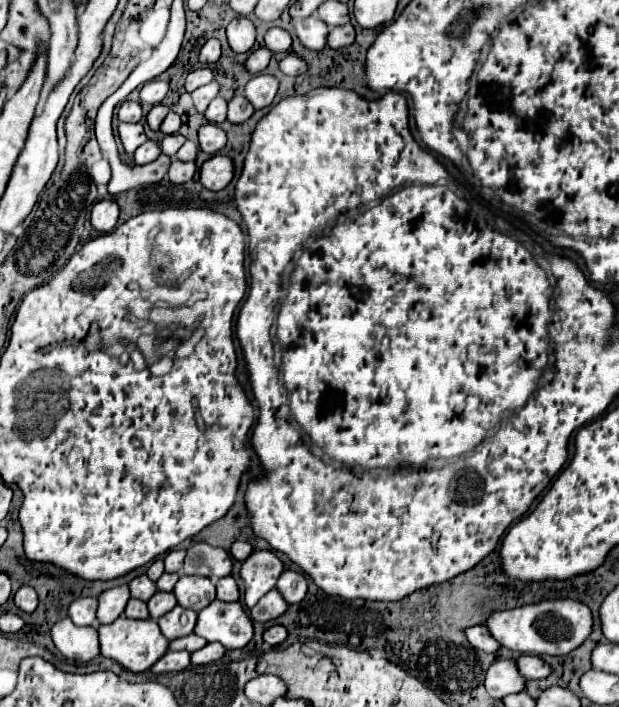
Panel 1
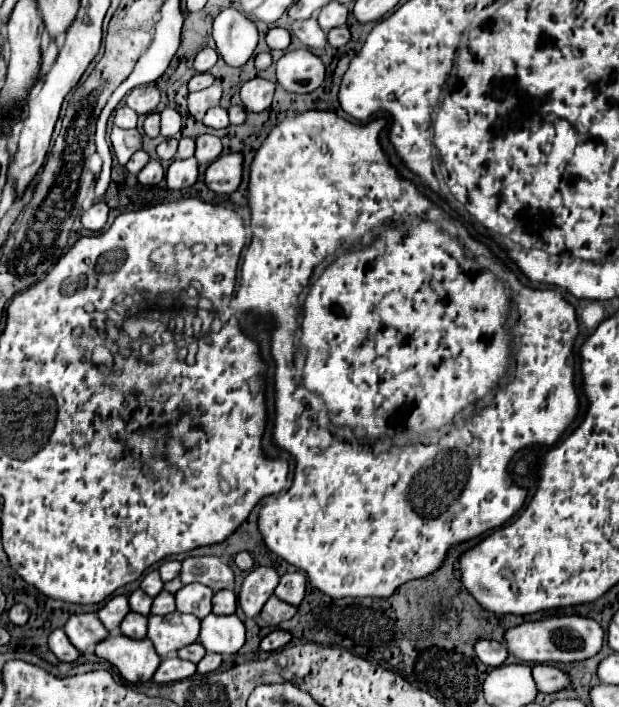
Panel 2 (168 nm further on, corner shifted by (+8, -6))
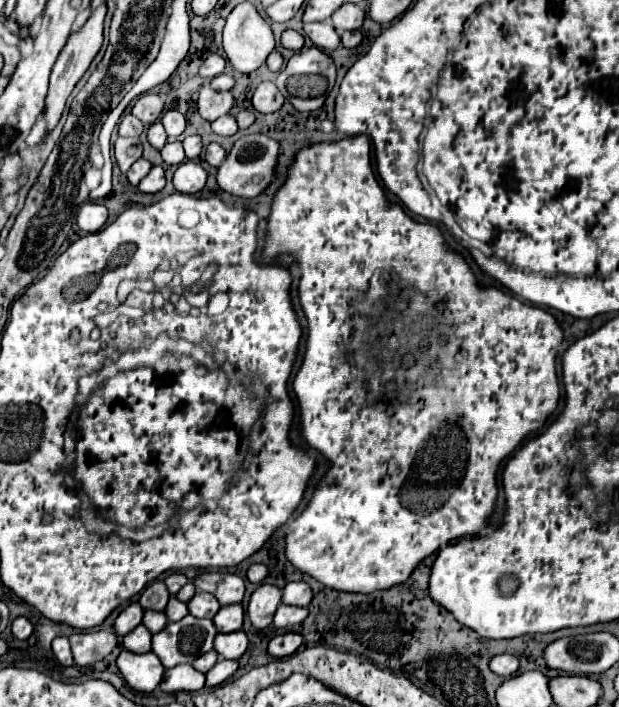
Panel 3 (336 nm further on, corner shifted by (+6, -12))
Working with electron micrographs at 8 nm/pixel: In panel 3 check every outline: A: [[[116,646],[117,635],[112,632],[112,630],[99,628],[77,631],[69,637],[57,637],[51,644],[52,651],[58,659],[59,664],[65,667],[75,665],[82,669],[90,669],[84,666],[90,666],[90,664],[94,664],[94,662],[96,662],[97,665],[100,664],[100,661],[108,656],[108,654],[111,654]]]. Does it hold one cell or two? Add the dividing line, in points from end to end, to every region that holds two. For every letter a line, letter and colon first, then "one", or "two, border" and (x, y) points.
A: two, border (69, 637), (68, 641), (74, 664)

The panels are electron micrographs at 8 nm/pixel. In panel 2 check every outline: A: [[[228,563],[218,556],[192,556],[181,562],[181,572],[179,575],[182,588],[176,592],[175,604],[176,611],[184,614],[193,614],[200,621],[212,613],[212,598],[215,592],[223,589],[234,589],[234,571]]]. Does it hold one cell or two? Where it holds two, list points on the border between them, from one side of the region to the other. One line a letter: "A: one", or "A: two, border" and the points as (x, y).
A: two, border (182, 585), (193, 582), (203, 583), (214, 593)

